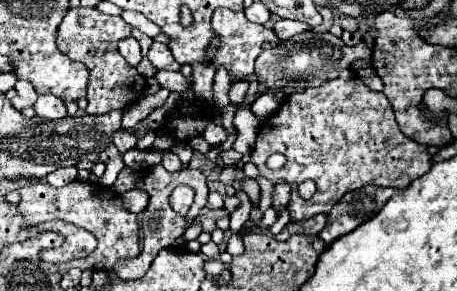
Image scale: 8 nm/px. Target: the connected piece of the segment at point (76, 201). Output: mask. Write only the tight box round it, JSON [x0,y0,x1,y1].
[17,180,139,270]

